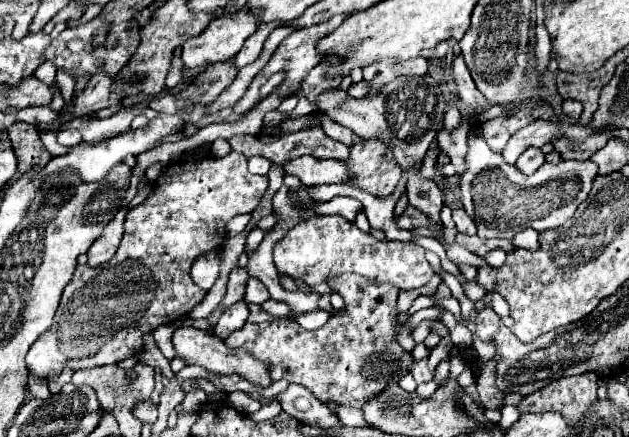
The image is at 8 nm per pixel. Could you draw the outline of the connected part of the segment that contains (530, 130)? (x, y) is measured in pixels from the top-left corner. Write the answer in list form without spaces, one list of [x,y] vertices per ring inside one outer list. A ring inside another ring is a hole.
[[[533,120],[531,124],[527,124],[525,128],[521,128],[519,132],[515,132],[511,136],[511,140],[507,142],[507,146],[503,150],[503,158],[507,164],[515,164],[515,160],[525,152],[525,148],[529,148],[529,146],[541,148],[543,144],[551,144],[553,140],[557,140],[561,136],[563,136],[563,132],[561,132],[559,122]]]

